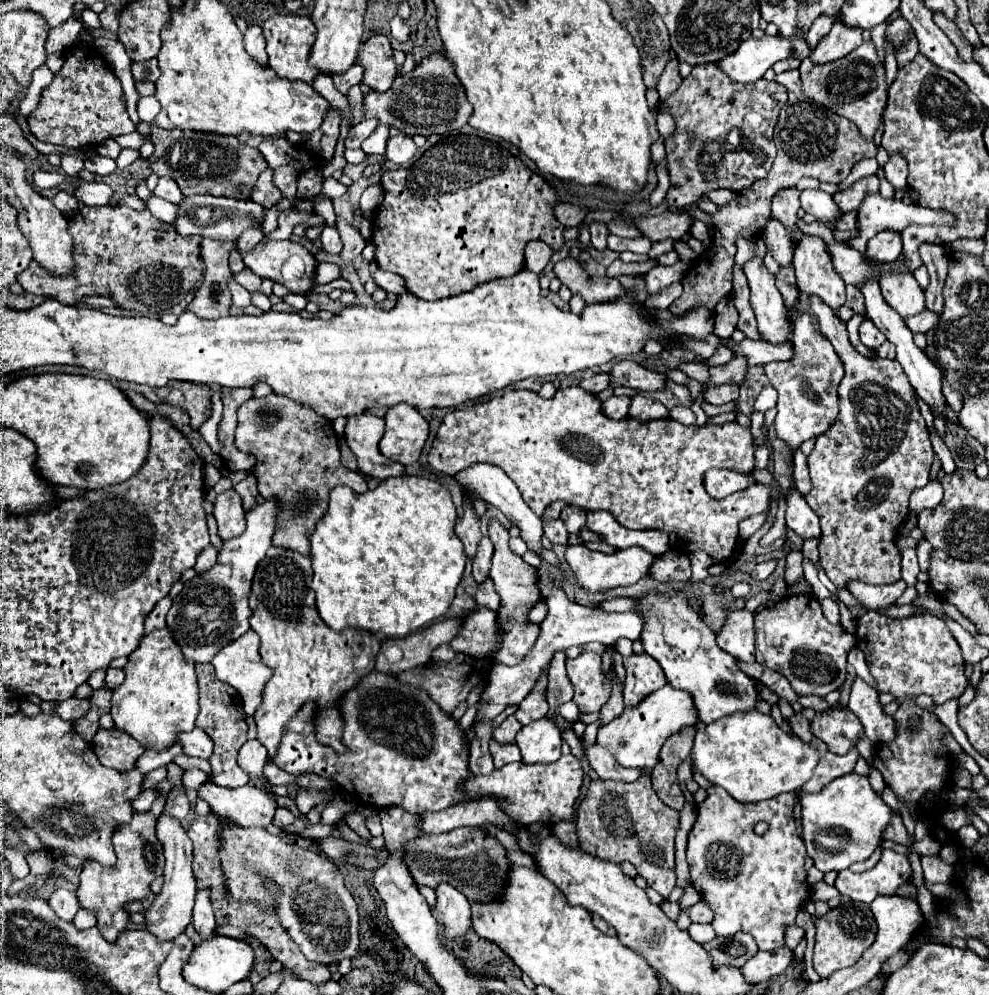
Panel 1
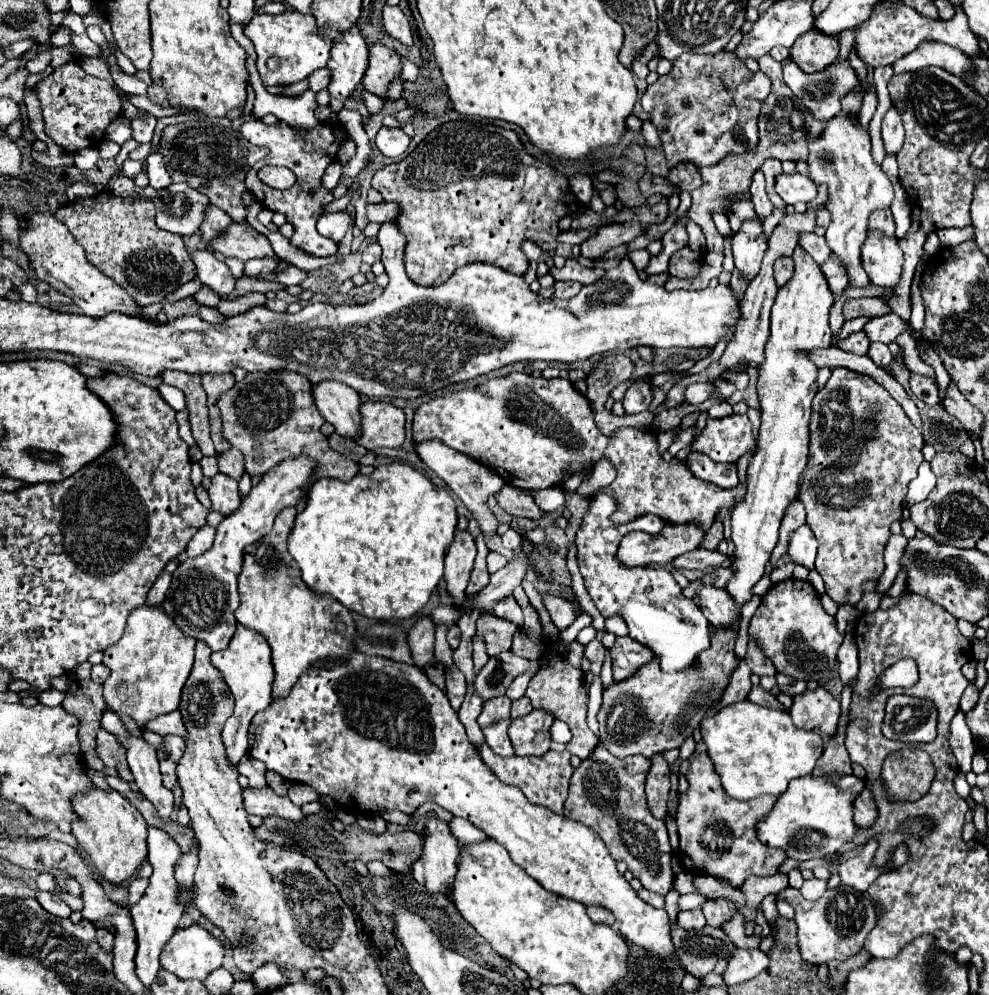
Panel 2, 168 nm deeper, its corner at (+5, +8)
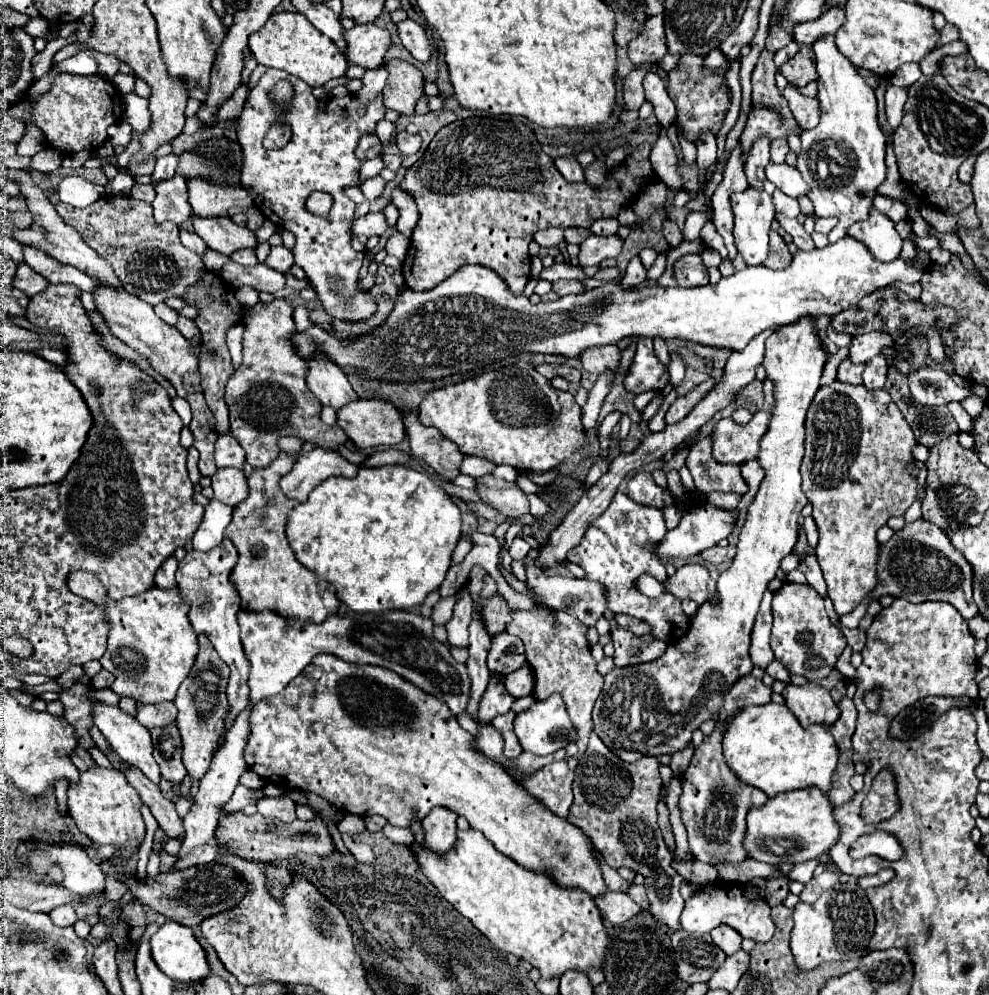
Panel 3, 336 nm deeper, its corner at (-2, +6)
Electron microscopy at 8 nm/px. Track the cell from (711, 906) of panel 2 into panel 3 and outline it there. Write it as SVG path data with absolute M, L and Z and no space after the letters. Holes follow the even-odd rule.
M717 926L715 930L711 930L711 938L725 952L725 956L731 956L731 954L741 950L741 940L743 938L741 938L739 932L735 932L729 926Z

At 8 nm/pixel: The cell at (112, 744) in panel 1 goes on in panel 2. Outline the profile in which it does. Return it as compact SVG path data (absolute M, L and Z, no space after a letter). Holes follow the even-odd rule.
M100 728L98 736L96 736L96 752L106 766L118 768L120 778L124 778L126 782L132 780L132 772L130 772L126 756L124 756L124 746L120 744L120 740L116 740L116 736L112 736L104 728Z

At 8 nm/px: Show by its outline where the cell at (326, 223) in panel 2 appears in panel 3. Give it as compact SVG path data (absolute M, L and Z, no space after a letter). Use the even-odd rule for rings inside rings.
M369 212L367 216L361 216L353 222L353 234L361 238L371 236L383 236L387 232L387 218L383 212Z

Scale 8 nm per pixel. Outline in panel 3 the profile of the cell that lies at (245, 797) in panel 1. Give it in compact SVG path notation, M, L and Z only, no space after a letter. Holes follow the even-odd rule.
M287 796L261 798L257 802L257 812L267 818L277 818L281 822L293 822L295 820L295 802Z

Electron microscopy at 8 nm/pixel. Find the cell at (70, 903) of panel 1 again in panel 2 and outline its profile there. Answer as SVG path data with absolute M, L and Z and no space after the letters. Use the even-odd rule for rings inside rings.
M38 892L36 894L36 900L42 904L44 910L48 910L50 914L54 916L60 916L60 918L68 918L70 916L70 906L66 902L60 900L60 896L52 894L52 892Z

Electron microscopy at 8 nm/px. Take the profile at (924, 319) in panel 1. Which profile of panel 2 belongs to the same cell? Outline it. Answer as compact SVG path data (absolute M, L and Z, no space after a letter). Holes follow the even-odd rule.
M886 314L886 316L880 316L880 318L872 318L864 330L868 332L868 338L870 342L892 342L894 338L898 338L898 334L906 332L908 328L908 322L902 320L898 314Z

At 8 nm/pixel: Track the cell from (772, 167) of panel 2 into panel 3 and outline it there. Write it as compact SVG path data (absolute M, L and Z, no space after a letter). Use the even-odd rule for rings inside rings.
M773 140L773 142L771 142L771 162L775 162L775 164L785 162L787 152L789 152L787 140Z

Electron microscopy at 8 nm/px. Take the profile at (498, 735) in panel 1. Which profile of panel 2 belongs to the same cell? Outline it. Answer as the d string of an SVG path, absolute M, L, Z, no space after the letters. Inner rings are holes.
M498 696L490 702L484 702L484 710L478 716L478 724L480 728L486 728L490 724L496 724L500 720L508 720L510 718L510 698L508 696Z

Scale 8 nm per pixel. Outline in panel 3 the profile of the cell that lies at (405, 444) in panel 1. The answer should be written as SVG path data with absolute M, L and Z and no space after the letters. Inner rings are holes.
M359 398L355 402L349 402L347 406L341 406L337 410L337 424L345 430L349 440L357 448L375 448L375 446L395 446L405 438L405 426L401 412L379 398Z

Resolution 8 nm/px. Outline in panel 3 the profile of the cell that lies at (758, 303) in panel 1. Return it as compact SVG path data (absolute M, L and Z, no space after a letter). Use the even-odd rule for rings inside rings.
M747 186L743 192L733 192L731 194L731 210L735 218L735 246L739 254L745 258L747 266L757 266L763 264L763 260L769 254L769 228L775 218L775 206L773 206L773 196L767 194L765 190L755 190L753 186Z

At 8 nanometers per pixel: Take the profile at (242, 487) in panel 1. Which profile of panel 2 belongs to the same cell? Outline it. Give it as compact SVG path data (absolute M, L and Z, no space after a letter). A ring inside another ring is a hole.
M236 448L220 454L218 458L218 466L220 466L220 472L234 478L236 482L240 482L242 474L244 474L244 454Z

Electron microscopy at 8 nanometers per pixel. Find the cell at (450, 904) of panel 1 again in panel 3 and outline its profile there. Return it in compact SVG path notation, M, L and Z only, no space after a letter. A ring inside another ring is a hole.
M433 808L427 818L423 818L423 830L425 830L425 842L431 850L445 854L455 844L455 830L457 830L457 814L453 810L445 808Z

